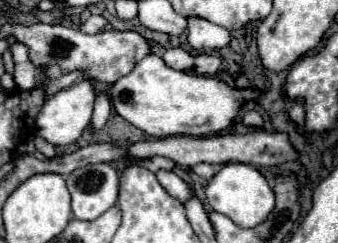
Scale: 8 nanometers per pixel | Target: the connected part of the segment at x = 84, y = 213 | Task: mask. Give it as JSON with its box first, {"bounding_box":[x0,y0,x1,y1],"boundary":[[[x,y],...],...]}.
{"bounding_box":[65,163,119,219],"boundary":[[[93,163],[65,177],[77,219],[97,219],[117,203],[119,177],[109,163]]]}

